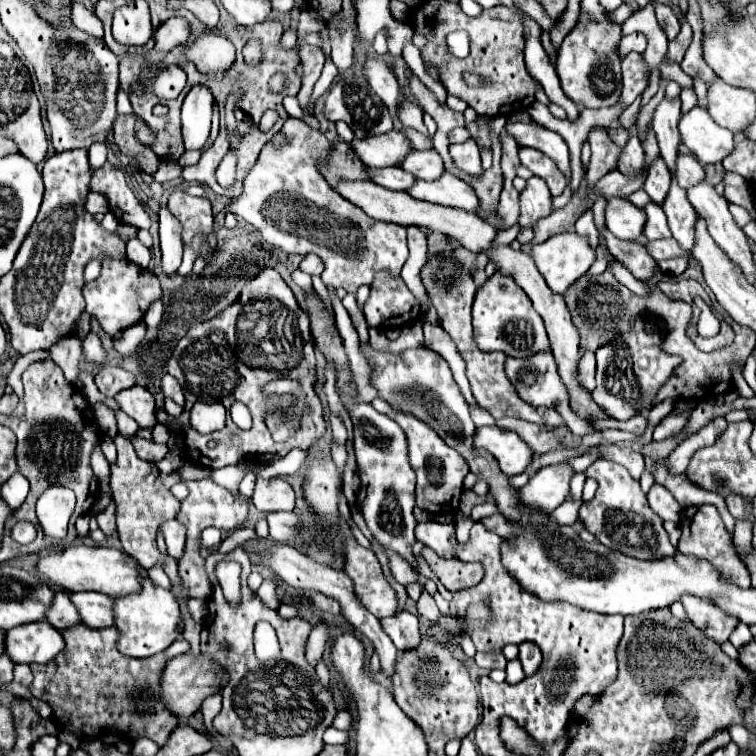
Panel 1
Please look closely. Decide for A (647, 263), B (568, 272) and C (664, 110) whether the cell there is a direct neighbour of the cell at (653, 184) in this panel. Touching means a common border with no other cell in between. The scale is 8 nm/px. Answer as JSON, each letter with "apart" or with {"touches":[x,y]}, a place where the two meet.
{"A":"apart","B":"apart","C":{"touches":[665,163]}}

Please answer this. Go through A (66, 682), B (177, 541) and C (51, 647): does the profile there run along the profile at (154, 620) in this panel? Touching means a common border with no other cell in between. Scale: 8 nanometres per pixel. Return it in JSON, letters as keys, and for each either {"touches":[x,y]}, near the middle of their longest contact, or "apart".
{"A":{"touches":[130,656]},"B":"apart","C":"apart"}

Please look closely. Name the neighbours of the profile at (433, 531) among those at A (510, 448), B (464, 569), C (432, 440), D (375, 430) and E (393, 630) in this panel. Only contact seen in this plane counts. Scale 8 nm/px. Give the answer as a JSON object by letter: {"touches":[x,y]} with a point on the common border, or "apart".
{"A":"apart","B":{"touches":[436,552]},"C":"apart","D":{"touches":[413,531]},"E":"apart"}

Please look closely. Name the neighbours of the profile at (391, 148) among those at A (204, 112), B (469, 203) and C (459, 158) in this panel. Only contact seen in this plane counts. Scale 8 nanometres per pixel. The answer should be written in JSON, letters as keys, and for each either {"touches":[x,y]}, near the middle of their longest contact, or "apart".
{"A":"apart","B":"apart","C":"apart"}

